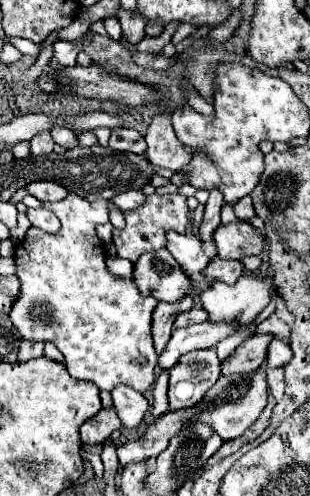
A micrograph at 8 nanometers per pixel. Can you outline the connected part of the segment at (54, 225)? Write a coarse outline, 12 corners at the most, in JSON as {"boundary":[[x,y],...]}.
{"boundary":[[44,207],[26,209],[34,227],[58,233],[60,221]]}

